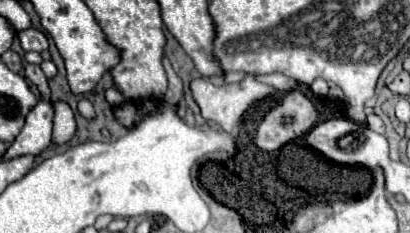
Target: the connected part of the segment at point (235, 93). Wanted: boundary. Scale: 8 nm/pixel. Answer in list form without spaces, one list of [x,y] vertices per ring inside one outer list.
[[[247,76],[239,84],[223,84],[223,86],[215,86],[207,78],[195,78],[195,80],[191,80],[189,88],[191,88],[193,100],[197,102],[197,106],[201,110],[201,116],[207,122],[215,124],[217,128],[223,128],[223,132],[233,132],[235,126],[241,122],[241,118],[243,118],[243,114],[247,112],[249,106],[253,106],[257,100],[261,100],[261,98],[265,98],[265,96],[275,92],[275,88],[257,82],[253,76]]]

